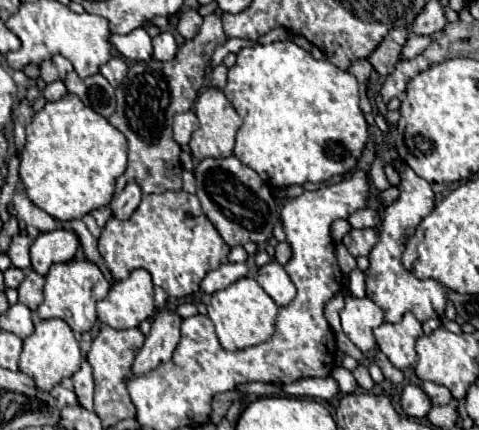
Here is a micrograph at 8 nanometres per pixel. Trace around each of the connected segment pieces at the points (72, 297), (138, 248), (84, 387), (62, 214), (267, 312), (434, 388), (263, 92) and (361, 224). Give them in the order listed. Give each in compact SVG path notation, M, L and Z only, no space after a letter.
M72 260L68 264L54 264L46 276L46 288L44 288L44 302L38 306L36 316L40 320L48 318L60 318L64 320L74 332L90 332L90 328L96 322L96 304L108 296L110 284L88 260Z
M168 190L164 194L144 196L138 210L126 220L110 218L98 238L98 250L100 250L106 266L110 268L114 280L126 280L132 270L144 268L150 272L154 286L160 286L170 298L182 302L200 292L200 282L204 280L206 272L218 268L222 262L228 262L230 246L226 244L226 250L224 250L224 238L218 234L214 224L204 216L196 196L192 196L184 190L176 190L176 192Z
M86 358L82 360L82 366L72 376L72 380L74 380L74 392L80 394L78 396L80 406L84 406L86 410L92 410L92 406L94 406L94 380L92 380L92 368L86 362Z
M66 94L56 102L46 102L46 106L34 114L32 122L26 126L26 146L20 154L20 180L26 188L32 204L48 212L60 222L82 218L90 210L108 206L114 196L114 182L126 170L126 138L118 132L106 118L96 114L92 108L84 106L78 96Z
M242 278L232 286L228 286L226 290L214 292L208 304L208 316L214 322L216 336L222 348L230 352L266 342L274 332L276 314L278 314L276 302L260 288L260 284L254 278Z
M422 382L422 390L428 394L432 404L448 404L452 400L452 394L446 386L440 386L434 382Z
M292 40L242 48L236 64L228 70L224 92L242 118L242 126L236 134L234 156L256 170L256 174L272 188L328 182L336 174L354 170L366 146L368 128L360 110L358 80L348 70L330 64L326 58L316 60L308 50L296 46Z
M362 208L354 214L350 214L348 222L350 222L352 228L378 228L380 226L380 216L372 208Z

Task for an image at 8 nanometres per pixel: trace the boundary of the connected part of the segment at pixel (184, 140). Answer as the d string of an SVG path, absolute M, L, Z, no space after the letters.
M182 112L174 116L174 140L180 146L186 146L190 142L190 136L196 128L198 128L198 118L194 112Z

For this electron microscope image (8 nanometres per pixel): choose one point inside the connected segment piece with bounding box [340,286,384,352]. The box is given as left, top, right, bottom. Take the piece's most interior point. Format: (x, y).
(360, 316)

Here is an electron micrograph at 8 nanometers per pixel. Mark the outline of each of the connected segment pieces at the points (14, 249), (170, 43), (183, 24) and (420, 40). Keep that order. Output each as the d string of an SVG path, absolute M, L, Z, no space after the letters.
M16 234L10 242L10 248L8 248L8 256L12 260L12 266L20 268L20 270L30 270L30 244L32 244L32 238L26 236L26 234Z
M170 32L158 34L152 40L152 44L154 44L154 58L160 60L160 62L170 62L178 54L178 44L176 44L176 40Z
M190 8L186 12L180 14L180 20L178 20L178 32L188 40L192 36L198 34L198 28L202 24L202 16L198 12L198 8Z
M410 34L410 36L408 36L408 42L406 42L404 48L402 48L402 60L412 60L414 56L422 54L424 48L430 44L430 40L432 40L432 38L428 38L428 36Z

